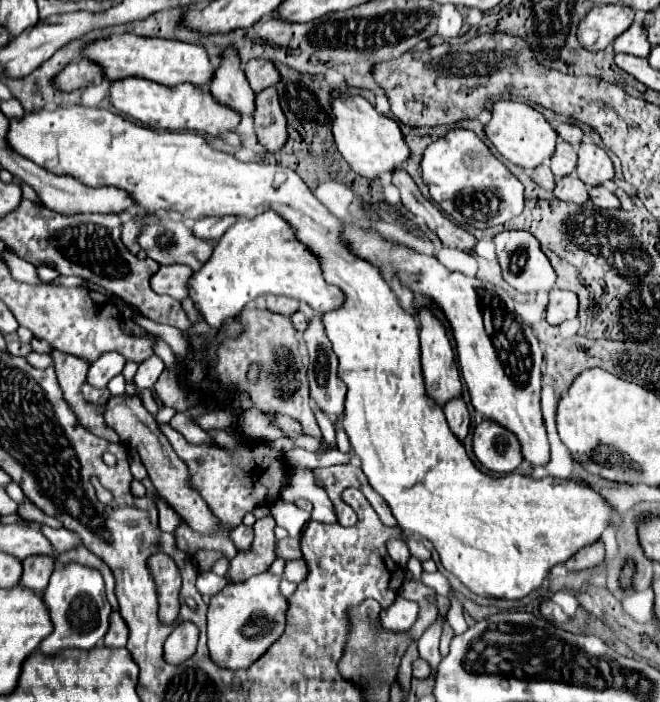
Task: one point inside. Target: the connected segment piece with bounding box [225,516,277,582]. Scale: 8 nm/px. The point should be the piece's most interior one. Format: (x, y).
(259, 559)

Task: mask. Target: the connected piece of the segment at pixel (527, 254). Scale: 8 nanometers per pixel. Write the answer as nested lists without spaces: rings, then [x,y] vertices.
[[[509,230],[501,232],[493,238],[497,246],[497,258],[503,270],[503,278],[507,284],[511,284],[515,290],[529,294],[529,292],[549,292],[555,288],[555,272],[551,270],[549,260],[545,260],[545,254],[539,248],[539,242],[525,230]]]

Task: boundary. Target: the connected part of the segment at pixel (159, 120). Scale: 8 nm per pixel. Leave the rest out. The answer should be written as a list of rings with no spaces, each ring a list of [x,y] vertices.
[[[121,78],[111,82],[109,88],[109,102],[115,110],[121,114],[131,116],[137,122],[143,122],[151,128],[163,128],[163,130],[193,130],[193,132],[209,132],[213,136],[219,136],[223,130],[235,130],[241,118],[233,114],[233,110],[227,110],[221,106],[211,94],[205,94],[203,90],[197,90],[197,86],[189,86],[187,82],[181,86],[157,86],[155,82],[149,82],[145,78]]]

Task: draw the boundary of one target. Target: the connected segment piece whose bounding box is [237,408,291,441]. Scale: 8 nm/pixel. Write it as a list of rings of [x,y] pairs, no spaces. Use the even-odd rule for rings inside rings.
[[[253,408],[239,412],[237,424],[243,430],[243,434],[250,438],[263,438],[271,441],[282,437],[291,438],[291,436],[286,436],[279,426],[273,424],[271,416],[265,416],[265,414],[261,414],[259,410],[253,410]]]

